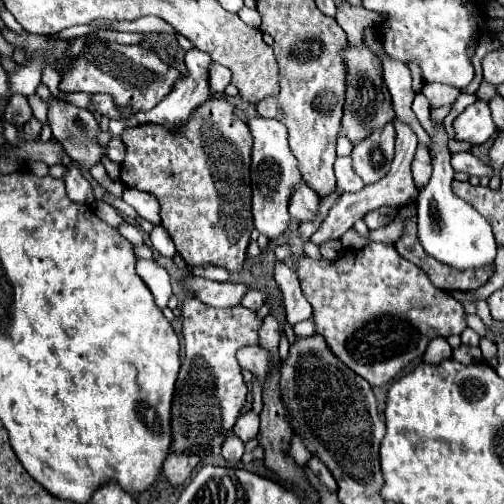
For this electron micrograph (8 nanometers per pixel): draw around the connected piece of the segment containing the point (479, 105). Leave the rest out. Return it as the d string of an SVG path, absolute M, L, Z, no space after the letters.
M475 101L453 121L455 141L469 141L471 145L485 143L493 133L495 125L491 111L485 101Z

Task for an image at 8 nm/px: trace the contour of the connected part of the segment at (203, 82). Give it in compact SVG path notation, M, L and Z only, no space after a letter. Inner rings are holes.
M189 49L185 53L185 65L189 69L189 73L181 79L181 83L175 85L175 91L171 91L171 95L167 95L167 99L163 99L159 103L159 107L151 109L151 111L145 111L145 113L135 113L131 115L129 119L123 119L123 121L115 121L111 119L109 121L109 133L113 137L117 137L125 127L137 127L137 125L145 125L145 123L157 123L157 125L163 125L163 127L169 127L169 129L179 129L187 123L187 119L191 117L191 113L209 99L209 83L207 83L207 71L209 71L209 65L211 65L211 57L207 53L201 53L197 49Z

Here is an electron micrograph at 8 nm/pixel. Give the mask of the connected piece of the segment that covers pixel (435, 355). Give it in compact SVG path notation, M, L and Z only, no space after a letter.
M435 337L435 339L429 343L423 359L425 359L425 361L431 361L431 363L441 363L441 359L449 359L449 357L451 357L451 351L453 351L453 349L451 349L451 345L447 343L445 337Z

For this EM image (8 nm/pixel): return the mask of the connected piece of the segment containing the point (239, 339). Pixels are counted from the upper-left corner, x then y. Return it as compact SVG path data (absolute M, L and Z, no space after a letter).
M185 299L183 303L183 345L185 345L185 359L181 363L181 371L175 383L173 407L171 407L171 453L185 453L185 455L199 455L205 459L211 453L221 453L221 447L231 433L239 411L247 397L247 385L241 377L241 367L235 359L235 353L243 345L257 345L257 329L261 327L261 319L257 319L255 311L245 307L233 309L215 309L199 303L199 299Z

